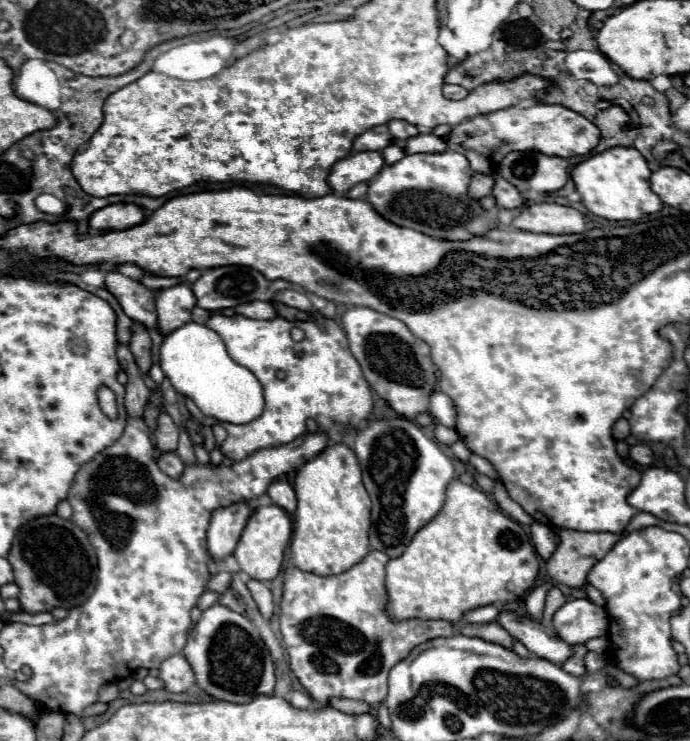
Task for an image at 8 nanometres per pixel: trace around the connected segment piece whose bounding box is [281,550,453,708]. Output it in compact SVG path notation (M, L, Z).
M371 550L363 562L355 564L351 570L321 578L311 572L303 572L299 568L287 568L283 598L281 598L281 634L285 640L285 648L289 652L289 664L293 674L299 678L303 688L321 704L327 704L331 698L349 698L367 702L371 708L377 708L387 696L387 678L389 670L405 660L409 652L433 638L453 636L453 624L445 620L405 620L393 624L383 608L385 608L385 564L389 556L379 550Z

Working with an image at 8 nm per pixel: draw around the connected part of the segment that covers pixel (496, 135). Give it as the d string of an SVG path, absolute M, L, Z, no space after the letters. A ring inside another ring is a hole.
M537 102L527 108L509 106L497 112L475 116L467 122L453 126L451 132L445 136L447 148L467 156L473 172L477 174L493 172L497 164L503 160L503 156L507 156L507 152L513 150L519 152L535 150L535 152L547 152L549 156L563 156L563 158L585 156L597 146L599 138L601 138L599 128L585 116L561 104L543 104L543 102Z

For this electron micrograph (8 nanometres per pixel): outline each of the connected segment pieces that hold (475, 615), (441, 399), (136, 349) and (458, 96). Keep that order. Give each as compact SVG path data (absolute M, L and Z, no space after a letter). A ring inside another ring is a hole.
M489 604L489 606L483 606L483 608L475 608L471 612L465 614L465 620L467 622L473 622L473 624L487 624L487 622L493 622L497 616L499 616L501 608L495 606L495 604Z
M435 390L431 394L429 412L437 418L439 424L449 426L449 428L455 428L455 406L453 406L453 400L449 396L445 396L443 392Z
M141 330L141 332L135 332L133 338L131 338L131 344L129 344L133 356L135 356L135 362L141 370L143 376L149 374L149 368L151 368L151 338L147 334L147 330Z
M445 84L443 86L443 96L449 98L449 100L463 100L469 92L461 86L455 86L455 84Z

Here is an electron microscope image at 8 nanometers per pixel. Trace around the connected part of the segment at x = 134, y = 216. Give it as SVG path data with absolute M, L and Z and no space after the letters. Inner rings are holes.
M111 204L101 208L89 218L89 228L93 232L109 232L109 230L127 230L139 226L145 220L145 212L133 204Z

